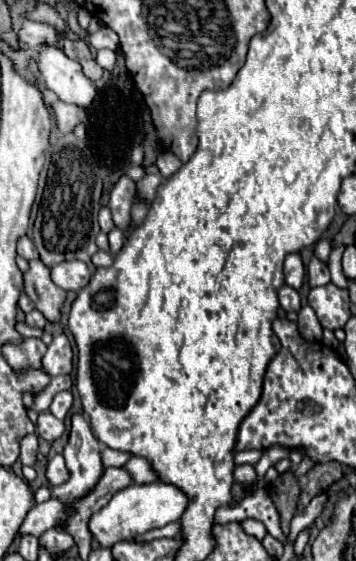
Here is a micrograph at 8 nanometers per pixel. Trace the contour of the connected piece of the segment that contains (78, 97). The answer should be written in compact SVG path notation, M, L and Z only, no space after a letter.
M42 48L38 56L38 70L46 86L62 100L88 108L96 98L96 86L84 76L82 66L70 60L60 48Z

